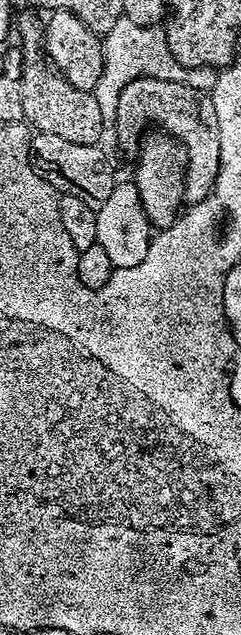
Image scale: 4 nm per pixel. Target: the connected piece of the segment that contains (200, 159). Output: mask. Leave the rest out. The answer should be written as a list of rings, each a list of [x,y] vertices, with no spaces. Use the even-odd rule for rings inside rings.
[[[145,77],[144,79],[134,79],[133,81],[129,81],[127,85],[123,89],[121,89],[121,95],[117,97],[117,109],[115,110],[113,116],[113,122],[115,122],[115,135],[119,138],[119,147],[123,151],[131,151],[134,152],[136,148],[138,148],[141,142],[141,134],[139,135],[139,130],[142,129],[143,123],[160,123],[162,130],[166,132],[168,136],[172,140],[178,141],[180,144],[181,142],[187,146],[187,159],[185,155],[185,195],[188,200],[191,201],[198,201],[200,199],[207,198],[213,184],[215,181],[215,173],[217,170],[217,156],[219,153],[219,140],[215,137],[215,129],[214,126],[209,122],[209,111],[208,108],[205,106],[205,99],[202,94],[198,91],[194,91],[189,85],[185,85],[184,83],[178,83],[177,81],[161,81],[160,79],[154,79],[153,77]]]

